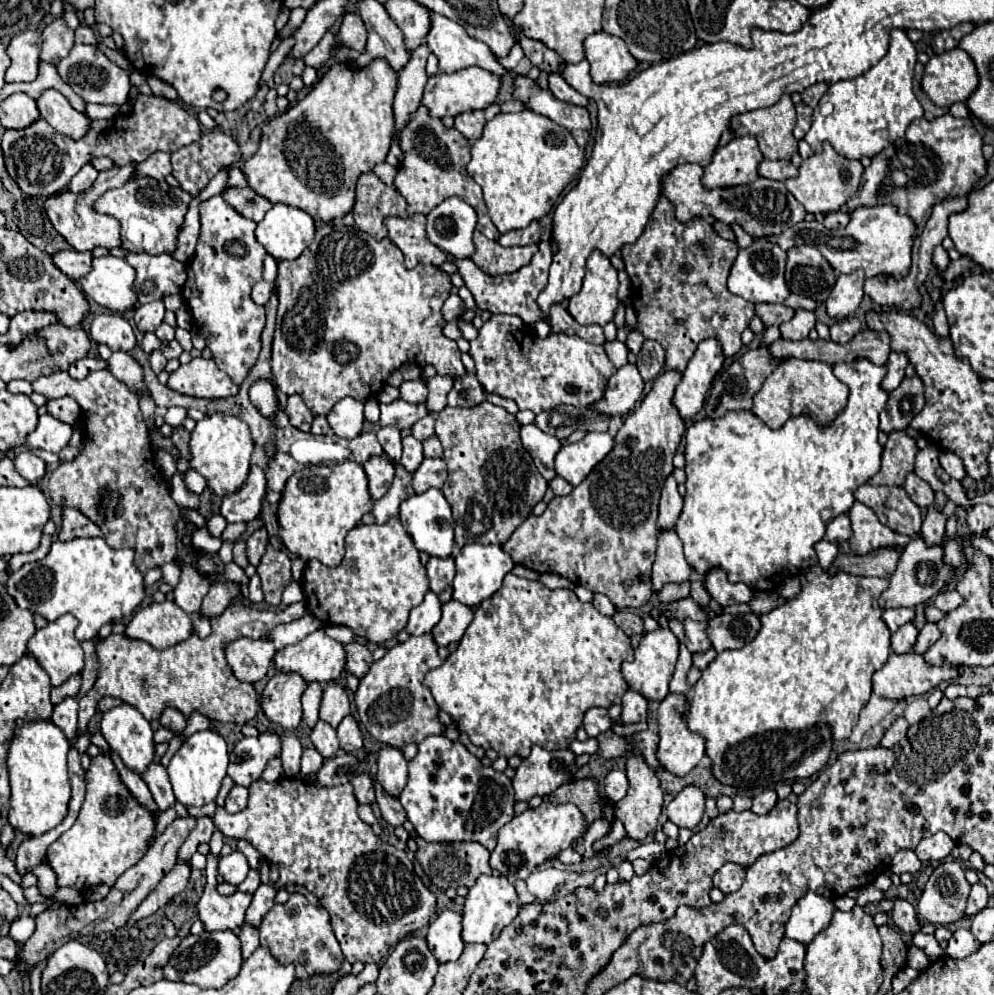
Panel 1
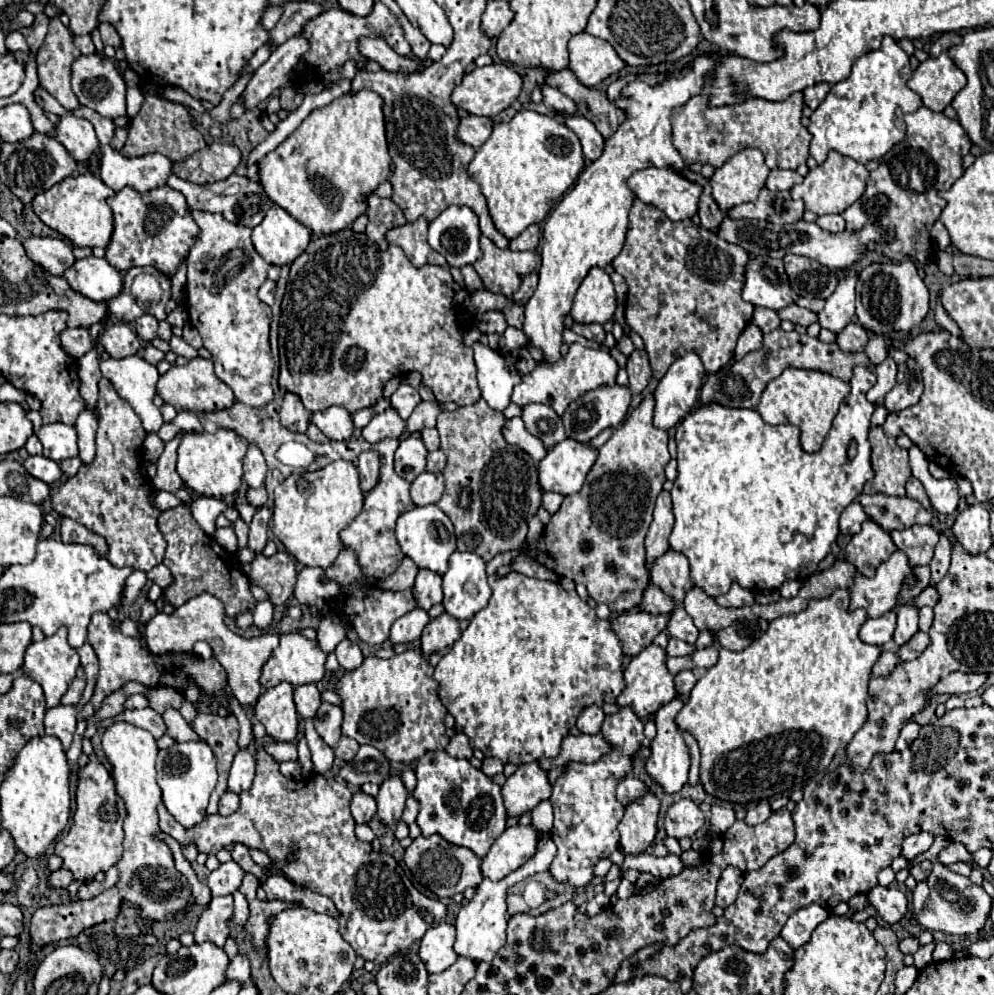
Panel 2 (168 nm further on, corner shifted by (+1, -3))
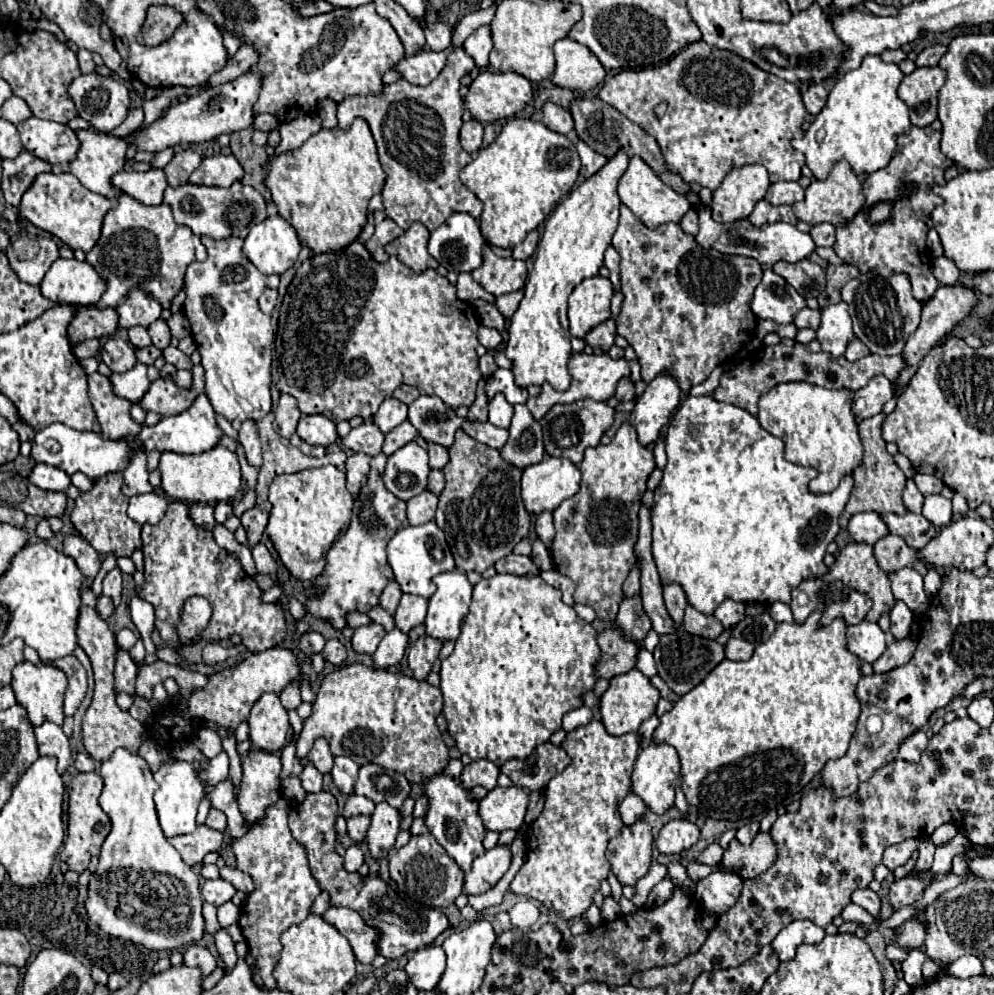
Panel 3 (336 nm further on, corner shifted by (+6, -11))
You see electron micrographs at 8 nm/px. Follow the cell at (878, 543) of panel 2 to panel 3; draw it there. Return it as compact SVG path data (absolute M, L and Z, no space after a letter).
M851 542L851 544L847 544L839 552L839 556L837 556L835 564L829 568L829 572L825 576L821 576L821 580L827 580L827 582L841 580L849 588L867 592L869 598L873 600L873 608L867 614L867 620L869 622L877 622L879 616L881 616L881 612L889 612L893 608L893 604L895 604L895 598L893 598L893 592L891 592L891 586L889 586L889 576L887 576L887 572L883 572L879 568L877 558L873 556L873 546L871 544L865 544L865 542L861 542L861 544Z

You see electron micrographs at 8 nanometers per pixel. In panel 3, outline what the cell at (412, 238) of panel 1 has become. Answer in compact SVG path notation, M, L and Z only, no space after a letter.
M415 222L397 240L389 242L385 246L385 252L389 256L395 256L397 260L401 260L413 272L437 268L439 266L437 260L427 252L427 240L429 240L429 230L421 222Z

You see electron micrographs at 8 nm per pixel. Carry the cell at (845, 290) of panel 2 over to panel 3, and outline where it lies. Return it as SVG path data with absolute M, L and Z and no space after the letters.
M839 302L823 308L821 324L817 328L817 340L821 342L821 350L829 352L831 358L839 358L845 354L845 348L851 338L853 338L853 328L847 304Z

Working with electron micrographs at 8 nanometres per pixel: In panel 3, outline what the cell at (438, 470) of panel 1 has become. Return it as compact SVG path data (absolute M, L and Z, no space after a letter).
M425 490L417 496L413 496L413 500L407 502L407 520L409 524L423 524L435 518L435 510L437 510L437 494Z

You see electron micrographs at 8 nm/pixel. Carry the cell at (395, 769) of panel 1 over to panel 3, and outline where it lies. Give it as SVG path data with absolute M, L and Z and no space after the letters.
M377 804L371 814L371 826L367 832L367 844L373 858L383 858L393 848L399 832L401 814L391 804Z

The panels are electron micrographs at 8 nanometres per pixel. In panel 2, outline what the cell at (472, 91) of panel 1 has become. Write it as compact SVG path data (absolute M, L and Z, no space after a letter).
M494 62L490 66L476 68L474 72L466 74L462 84L458 84L452 92L452 104L458 106L460 110L470 112L470 114L492 118L492 116L500 114L502 110L506 110L518 98L520 90L522 90L522 76L512 66L506 66L502 62Z

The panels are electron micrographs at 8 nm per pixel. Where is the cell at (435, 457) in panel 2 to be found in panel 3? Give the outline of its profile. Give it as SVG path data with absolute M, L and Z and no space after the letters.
M431 470L429 472L429 490L431 492L435 492L435 494L439 494L441 490L443 490L443 486L445 486L445 478L443 478L443 472L441 470Z

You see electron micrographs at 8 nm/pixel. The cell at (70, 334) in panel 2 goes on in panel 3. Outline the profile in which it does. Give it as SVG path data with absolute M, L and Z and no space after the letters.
M83 340L83 342L79 342L79 344L73 346L73 354L75 354L79 360L97 356L97 352L99 352L99 340Z

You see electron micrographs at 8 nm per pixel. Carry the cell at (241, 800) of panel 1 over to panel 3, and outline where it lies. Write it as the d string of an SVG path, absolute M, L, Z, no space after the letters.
M211 808L211 810L209 810L209 816L207 816L205 824L207 824L209 828L221 830L221 832L225 832L225 828L227 828L227 820L225 820L225 814L223 814L221 810L217 810L217 808Z

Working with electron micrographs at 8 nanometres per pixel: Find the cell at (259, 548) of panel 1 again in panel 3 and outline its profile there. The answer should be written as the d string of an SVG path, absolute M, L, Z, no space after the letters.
M257 506L247 510L243 516L241 516L241 524L245 526L247 530L247 544L249 546L255 546L259 544L261 536L263 536L263 530L267 526L267 514L261 512Z

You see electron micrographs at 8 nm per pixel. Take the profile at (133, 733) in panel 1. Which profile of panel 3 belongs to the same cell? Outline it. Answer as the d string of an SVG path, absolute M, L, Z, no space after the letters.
M117 748L109 760L101 762L99 774L103 776L103 792L99 796L101 808L111 818L111 832L101 848L97 872L89 880L89 894L85 898L85 908L89 918L101 926L107 934L123 940L131 940L135 944L143 944L149 950L177 950L191 946L203 936L203 916L201 916L201 892L199 878L193 874L189 866L183 864L179 852L167 842L161 832L157 810L153 804L153 792L157 790L157 782L149 770L149 764L127 748Z

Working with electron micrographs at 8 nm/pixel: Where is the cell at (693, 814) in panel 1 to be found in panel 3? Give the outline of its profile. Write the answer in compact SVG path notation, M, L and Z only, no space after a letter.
M681 818L667 822L659 836L657 836L657 848L661 854L679 854L683 850L689 850L699 838L697 824Z

